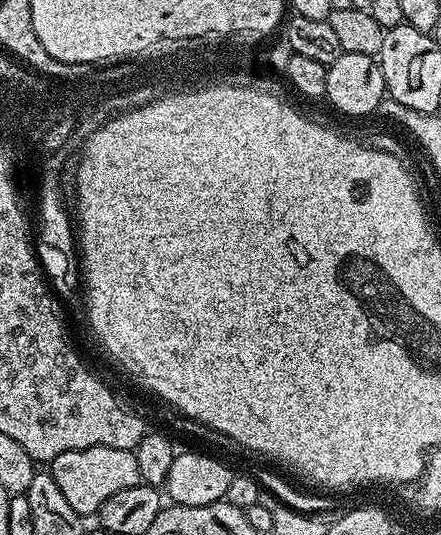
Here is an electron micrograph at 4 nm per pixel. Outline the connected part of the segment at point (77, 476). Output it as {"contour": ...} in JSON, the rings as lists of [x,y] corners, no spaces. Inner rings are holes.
{"contour":[[[86,447],[74,451],[62,451],[50,463],[50,472],[54,483],[58,483],[58,491],[70,502],[70,507],[82,515],[99,514],[102,503],[110,499],[110,495],[118,495],[118,491],[126,491],[126,487],[141,484],[138,475],[138,459],[130,449],[118,447]]]}

